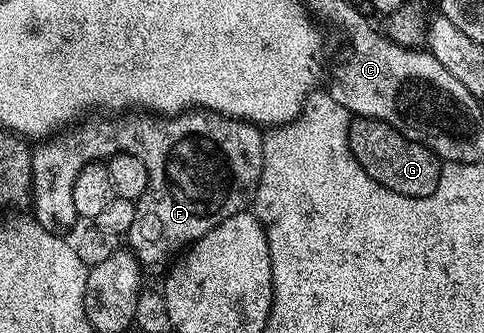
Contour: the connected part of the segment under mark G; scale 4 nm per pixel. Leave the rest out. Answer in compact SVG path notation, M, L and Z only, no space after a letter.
M352 118L349 131L351 151L371 177L402 195L432 195L443 172L441 160L428 147L405 137L380 119Z

